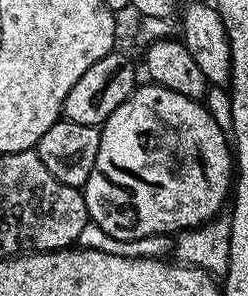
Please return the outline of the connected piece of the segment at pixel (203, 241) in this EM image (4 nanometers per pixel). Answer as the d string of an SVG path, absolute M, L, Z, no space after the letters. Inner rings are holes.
M219 214L213 220L202 224L199 228L188 228L185 232L173 235L149 235L148 238L118 239L102 230L98 223L87 221L80 232L77 245L86 249L100 250L102 253L116 254L117 257L152 257L165 259L173 256L179 264L187 264L190 268L199 268L215 278L225 277L230 265L230 239L232 238L232 222L229 215Z

